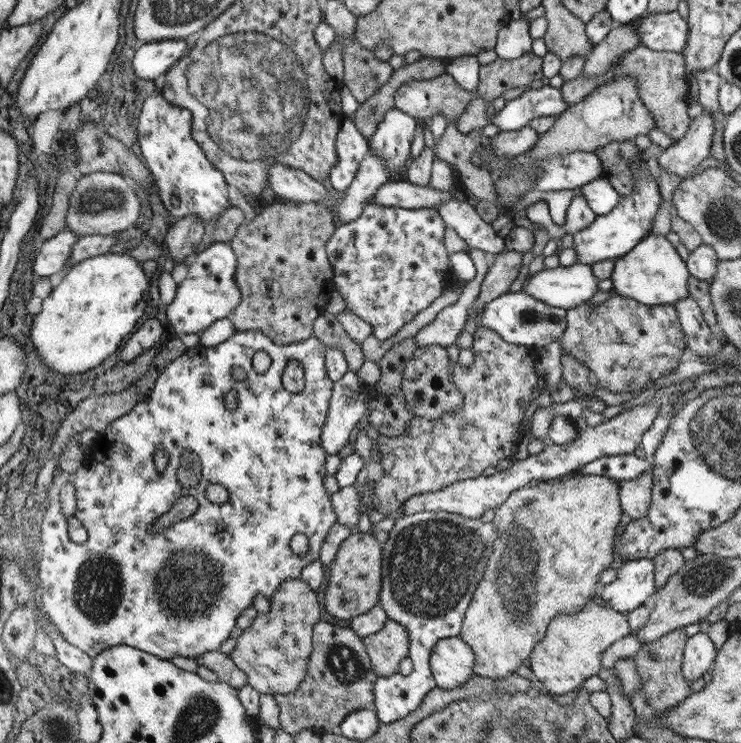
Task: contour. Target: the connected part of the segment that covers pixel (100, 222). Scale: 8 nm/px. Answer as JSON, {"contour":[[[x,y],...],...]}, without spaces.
{"contour":[[[93,172],[93,174],[85,174],[71,198],[69,198],[69,210],[67,210],[67,230],[73,232],[77,238],[81,236],[91,236],[91,234],[99,234],[99,236],[109,236],[109,234],[119,234],[119,232],[127,232],[133,230],[137,218],[139,218],[141,204],[133,192],[133,184],[129,184],[129,180],[125,180],[123,176],[115,174],[115,172]]]}

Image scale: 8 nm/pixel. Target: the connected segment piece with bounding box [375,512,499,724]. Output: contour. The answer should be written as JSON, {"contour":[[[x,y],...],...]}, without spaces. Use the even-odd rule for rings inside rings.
{"contour":[[[413,512],[403,514],[395,520],[395,526],[389,530],[387,540],[383,544],[383,582],[381,582],[381,596],[379,606],[385,610],[389,620],[401,622],[407,632],[411,634],[411,648],[409,658],[413,662],[413,670],[409,676],[403,674],[387,674],[379,676],[375,682],[375,712],[379,724],[393,724],[419,708],[425,694],[435,688],[435,680],[431,678],[431,652],[437,642],[445,638],[457,638],[463,630],[465,610],[471,604],[471,598],[477,590],[477,584],[487,568],[487,562],[493,552],[493,544],[499,540],[497,526],[481,524],[479,518],[471,520],[459,514],[449,512]]]}

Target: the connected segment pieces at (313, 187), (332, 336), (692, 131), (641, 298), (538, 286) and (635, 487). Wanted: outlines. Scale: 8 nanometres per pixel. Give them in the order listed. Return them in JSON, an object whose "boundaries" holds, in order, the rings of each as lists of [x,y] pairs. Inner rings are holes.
{"boundaries":[[[[275,164],[269,168],[269,188],[275,196],[293,200],[297,204],[317,202],[327,196],[321,182],[315,182],[303,170],[291,168],[287,164]]],[[[323,310],[321,316],[313,322],[313,336],[319,338],[325,344],[325,348],[327,348],[327,344],[337,344],[337,348],[341,350],[341,354],[347,360],[349,370],[357,372],[363,366],[365,356],[363,356],[361,344],[357,344],[355,340],[351,340],[347,336],[347,332],[343,330],[343,326],[335,314]]],[[[703,108],[699,116],[693,116],[687,128],[687,134],[677,140],[671,148],[663,150],[657,164],[667,168],[667,172],[685,176],[691,172],[703,158],[709,156],[711,140],[715,134],[713,114]]],[[[649,234],[647,238],[643,238],[643,242],[639,242],[639,246],[635,246],[635,250],[631,250],[631,254],[615,260],[611,284],[617,296],[637,300],[645,306],[675,306],[689,298],[687,280],[691,276],[685,266],[687,264],[679,260],[677,252],[665,238]]],[[[579,262],[537,272],[523,284],[523,294],[565,310],[589,302],[597,292],[599,280],[595,272],[591,272],[591,266]]],[[[645,470],[645,474],[637,476],[635,480],[621,482],[621,490],[619,490],[621,508],[623,508],[623,514],[631,518],[631,522],[647,516],[649,504],[651,504],[651,482],[653,482],[653,476],[649,474],[649,470]]]]}

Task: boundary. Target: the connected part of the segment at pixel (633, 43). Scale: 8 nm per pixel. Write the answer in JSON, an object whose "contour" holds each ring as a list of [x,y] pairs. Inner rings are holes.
{"contour":[[[639,18],[639,22],[635,24],[627,24],[627,26],[615,26],[585,58],[585,68],[583,72],[589,76],[595,74],[603,74],[613,62],[617,62],[617,54],[619,52],[629,52],[633,48],[637,48],[641,44],[641,26],[643,18]]]}

